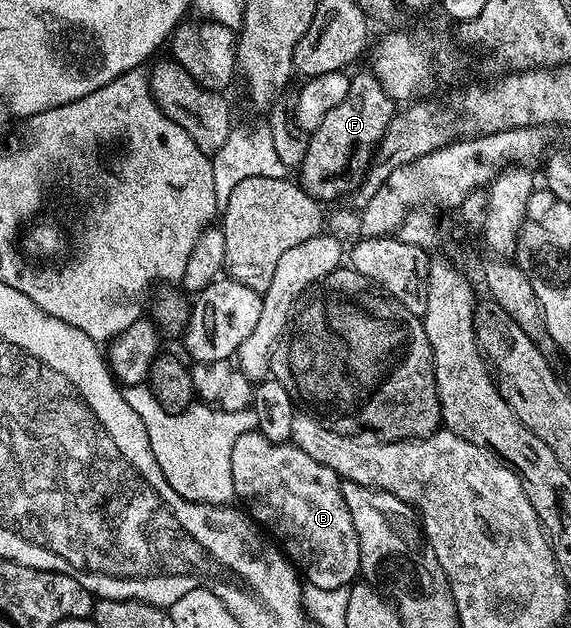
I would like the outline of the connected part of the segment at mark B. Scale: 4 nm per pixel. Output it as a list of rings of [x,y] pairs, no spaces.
[[[256,430],[241,434],[241,438],[233,442],[233,486],[236,497],[244,500],[242,503],[251,519],[276,536],[272,537],[281,545],[287,559],[295,565],[306,583],[321,586],[323,590],[335,590],[350,585],[360,575],[357,530],[353,530],[353,518],[349,514],[349,506],[345,506],[340,478],[329,470],[329,466],[313,462],[313,458],[309,458],[309,454],[296,444],[274,444],[264,440]]]

